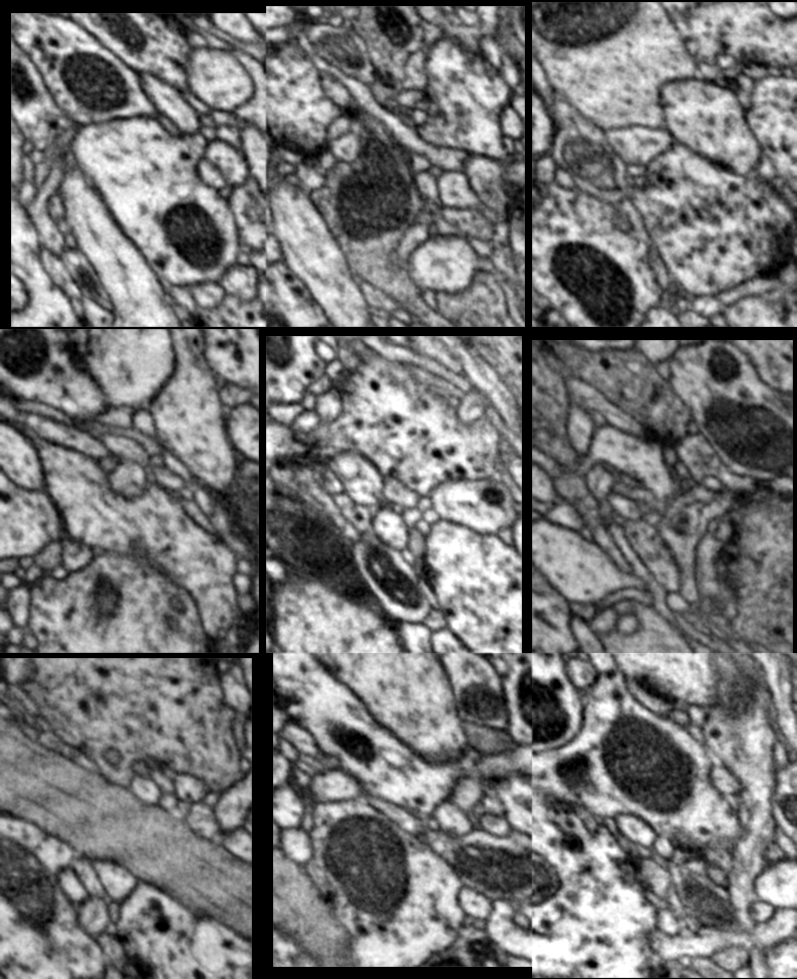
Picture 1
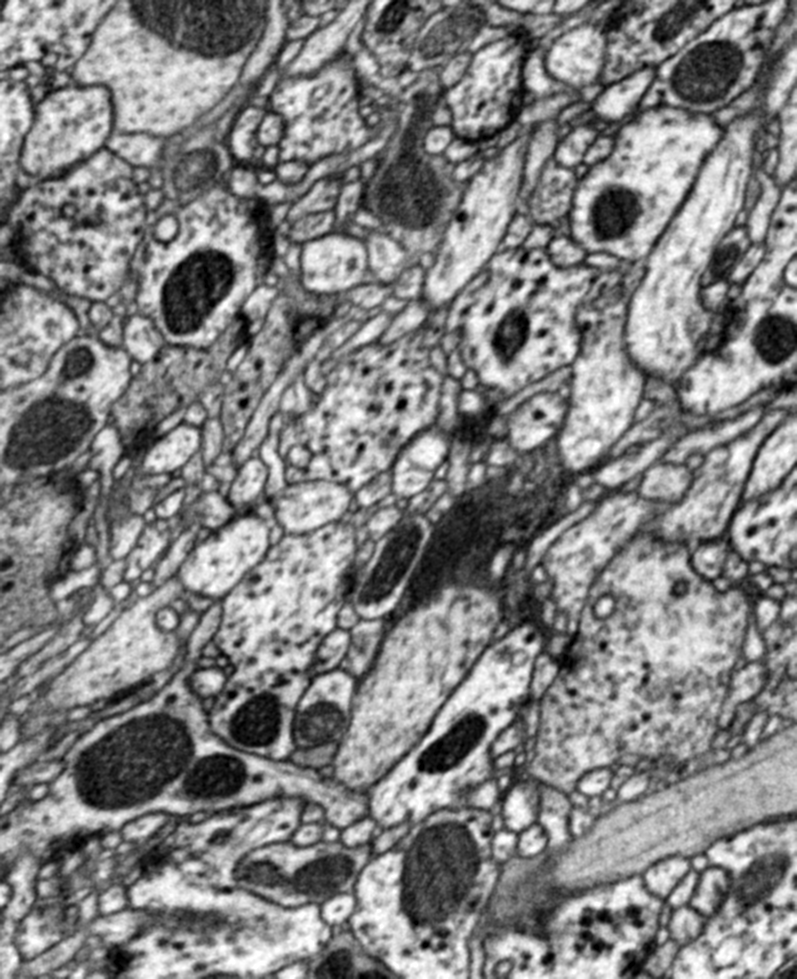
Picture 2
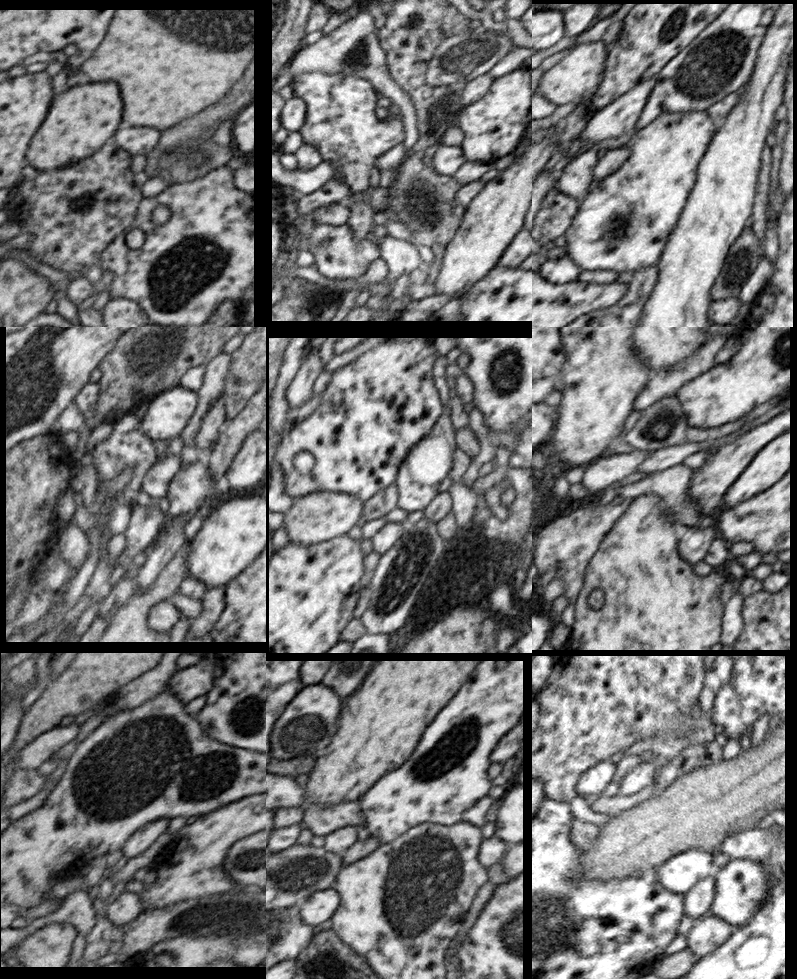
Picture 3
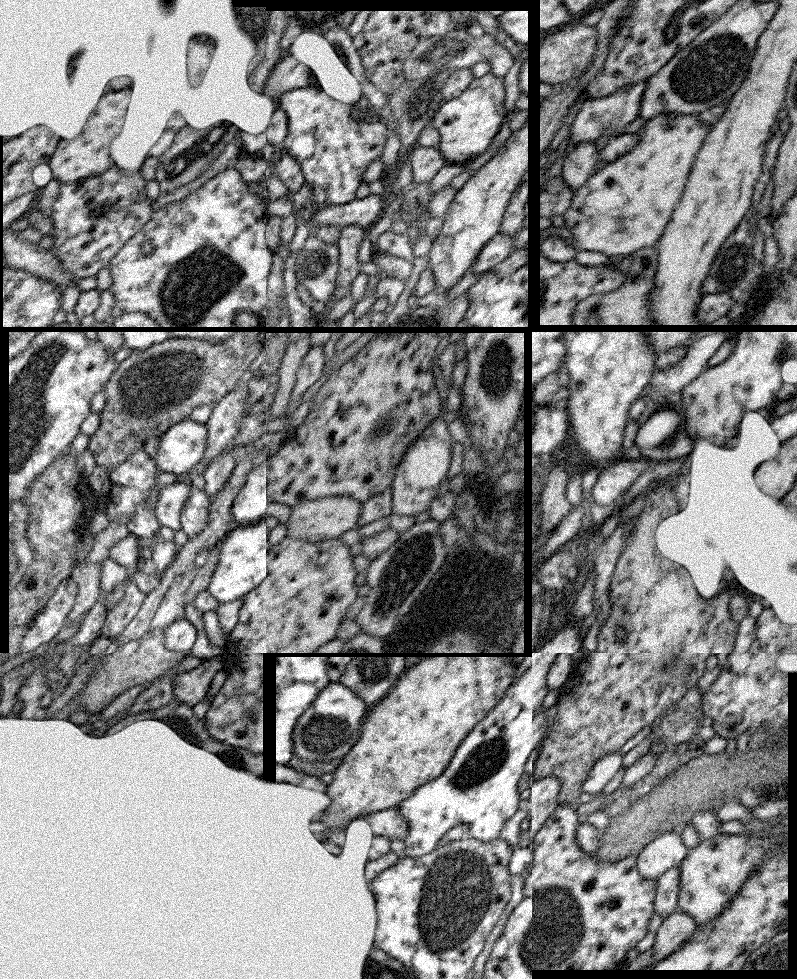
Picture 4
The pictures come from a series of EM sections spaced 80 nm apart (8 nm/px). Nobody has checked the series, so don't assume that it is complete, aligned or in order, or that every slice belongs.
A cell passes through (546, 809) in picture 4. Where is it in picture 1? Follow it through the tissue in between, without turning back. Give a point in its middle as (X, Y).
(284, 805)

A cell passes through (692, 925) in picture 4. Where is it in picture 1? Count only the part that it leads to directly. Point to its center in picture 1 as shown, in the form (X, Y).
(94, 913)

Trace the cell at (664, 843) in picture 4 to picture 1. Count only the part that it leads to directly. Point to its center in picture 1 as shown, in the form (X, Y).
(118, 883)

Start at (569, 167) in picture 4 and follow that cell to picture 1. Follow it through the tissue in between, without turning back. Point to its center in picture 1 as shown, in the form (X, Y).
(234, 168)

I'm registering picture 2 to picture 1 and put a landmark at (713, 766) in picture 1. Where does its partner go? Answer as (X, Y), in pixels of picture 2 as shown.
(68, 757)

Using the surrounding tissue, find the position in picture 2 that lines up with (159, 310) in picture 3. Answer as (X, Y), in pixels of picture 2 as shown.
(174, 330)

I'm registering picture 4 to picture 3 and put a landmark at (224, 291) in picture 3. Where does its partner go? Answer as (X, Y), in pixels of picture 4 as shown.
(243, 305)

